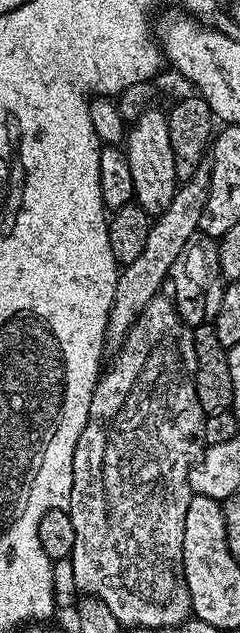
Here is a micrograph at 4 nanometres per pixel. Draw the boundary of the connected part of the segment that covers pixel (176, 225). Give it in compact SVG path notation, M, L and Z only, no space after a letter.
M202 166L192 179L185 179L177 186L174 201L170 201L170 209L155 216L150 233L146 237L146 249L142 249L142 257L123 264L122 270L117 274L114 301L110 305L104 334L104 342L109 348L121 347L134 321L138 321L142 309L146 309L146 305L150 305L150 301L161 294L163 287L160 286L163 283L165 286L166 280L171 276L174 261L178 261L178 253L186 249L186 241L190 241L190 237L200 231L202 209L206 209L211 176L211 170Z

